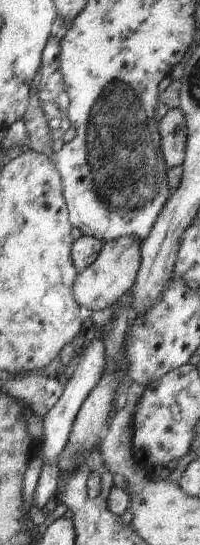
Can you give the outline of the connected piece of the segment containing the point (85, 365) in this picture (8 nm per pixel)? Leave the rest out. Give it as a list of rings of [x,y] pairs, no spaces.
[[[98,332],[97,335],[91,338],[92,342],[87,347],[87,350],[83,353],[83,356],[79,359],[79,364],[76,364],[75,370],[70,375],[68,383],[64,386],[64,391],[59,397],[59,400],[55,403],[55,406],[51,410],[47,411],[47,414],[43,418],[43,435],[41,441],[38,443],[37,451],[43,452],[43,460],[45,463],[56,463],[59,455],[63,452],[68,436],[70,435],[73,421],[87,398],[87,395],[98,385],[98,380],[101,378],[104,364],[106,362],[104,342],[101,337],[105,335],[105,332]]]

